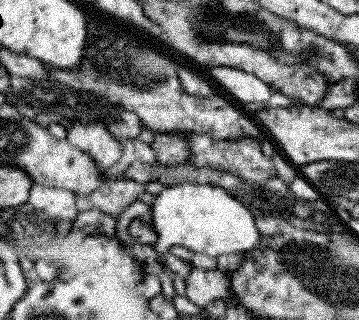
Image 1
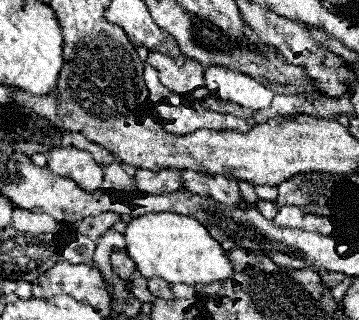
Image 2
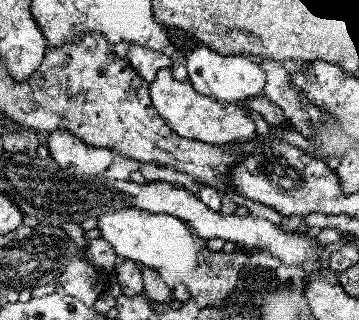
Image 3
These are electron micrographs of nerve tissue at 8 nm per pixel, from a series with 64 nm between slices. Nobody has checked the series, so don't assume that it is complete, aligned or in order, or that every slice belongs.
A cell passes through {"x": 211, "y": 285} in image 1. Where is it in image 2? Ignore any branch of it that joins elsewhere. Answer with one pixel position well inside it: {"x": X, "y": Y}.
{"x": 169, "y": 316}

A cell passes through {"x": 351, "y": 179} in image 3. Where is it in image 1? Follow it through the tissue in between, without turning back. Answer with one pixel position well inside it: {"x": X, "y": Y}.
{"x": 356, "y": 113}

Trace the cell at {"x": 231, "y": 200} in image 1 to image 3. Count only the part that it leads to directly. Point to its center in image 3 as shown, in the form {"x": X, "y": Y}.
{"x": 156, "y": 241}

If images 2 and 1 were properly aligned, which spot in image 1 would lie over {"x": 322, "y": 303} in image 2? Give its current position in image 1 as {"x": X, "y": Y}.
{"x": 348, "y": 264}

